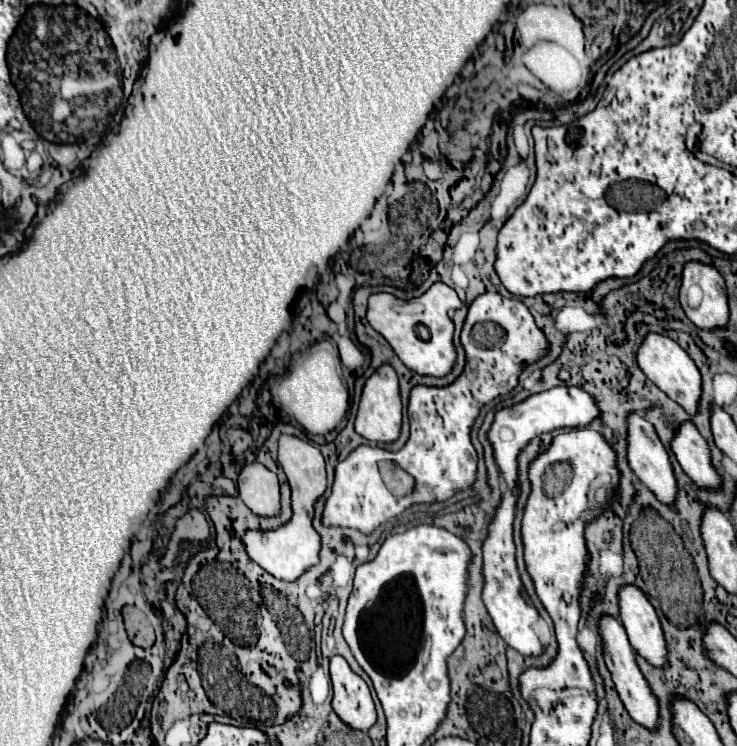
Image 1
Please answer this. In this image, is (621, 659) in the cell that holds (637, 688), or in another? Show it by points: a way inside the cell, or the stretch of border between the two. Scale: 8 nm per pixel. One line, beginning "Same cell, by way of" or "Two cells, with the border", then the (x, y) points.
Same cell, by way of (628, 667)

